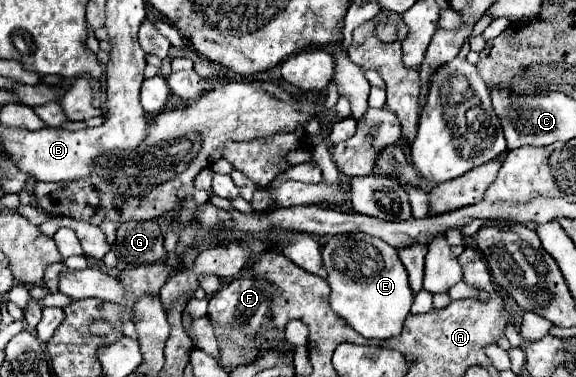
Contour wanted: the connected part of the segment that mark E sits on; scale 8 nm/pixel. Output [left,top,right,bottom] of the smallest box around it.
[322,232,414,340]

